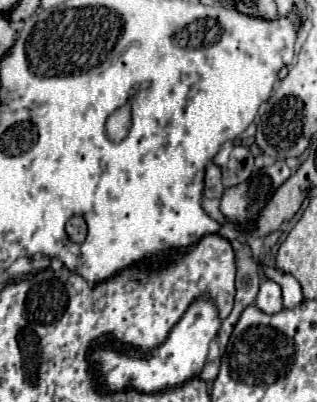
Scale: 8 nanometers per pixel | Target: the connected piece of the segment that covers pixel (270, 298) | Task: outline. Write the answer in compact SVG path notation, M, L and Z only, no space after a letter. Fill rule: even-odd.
M264 280L260 284L260 292L258 298L254 302L264 314L276 314L278 310L282 310L282 294L280 294L280 286L272 280Z

